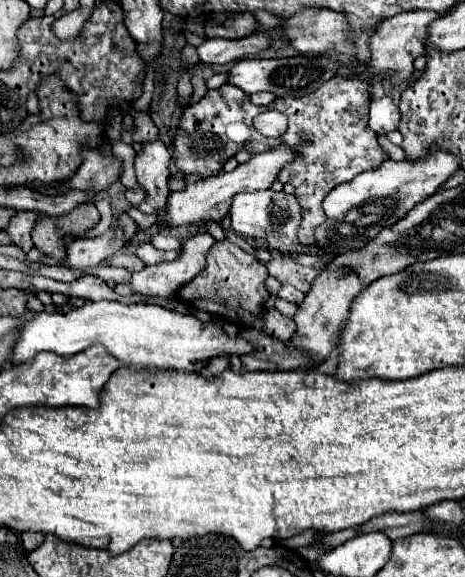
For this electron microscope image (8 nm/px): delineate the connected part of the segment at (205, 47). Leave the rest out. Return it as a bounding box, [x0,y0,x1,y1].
[199,34,269,64]

